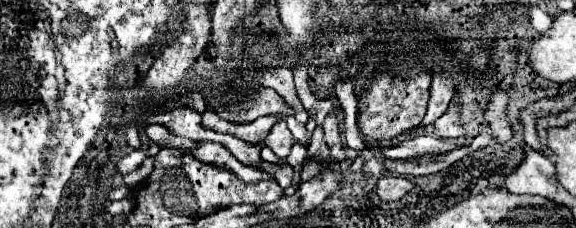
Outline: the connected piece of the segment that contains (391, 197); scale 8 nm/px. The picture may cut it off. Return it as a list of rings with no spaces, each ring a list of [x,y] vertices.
[[[382,176],[378,180],[378,188],[376,194],[380,196],[382,202],[396,202],[402,200],[410,190],[414,188],[414,184],[406,178],[390,178],[390,176]]]

